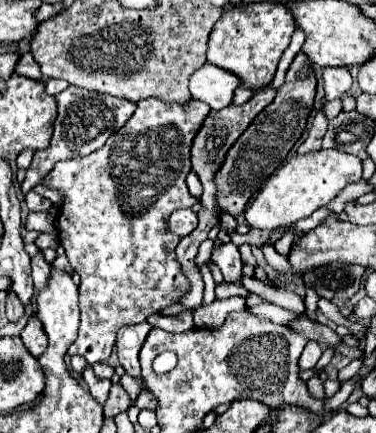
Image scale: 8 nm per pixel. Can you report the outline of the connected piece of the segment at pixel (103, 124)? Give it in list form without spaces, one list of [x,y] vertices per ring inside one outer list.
[[[69,85],[63,93],[59,93],[57,97],[57,119],[53,123],[53,139],[51,145],[45,151],[35,151],[33,155],[33,163],[27,169],[27,177],[23,181],[23,193],[29,193],[35,185],[41,183],[41,179],[53,169],[53,165],[57,161],[65,161],[65,159],[75,159],[75,157],[83,157],[89,155],[93,151],[97,151],[99,147],[105,145],[105,141],[119,131],[127,119],[133,115],[135,111],[135,103],[129,101],[121,101],[109,95],[101,95],[95,91],[87,91],[83,87],[75,87]]]

